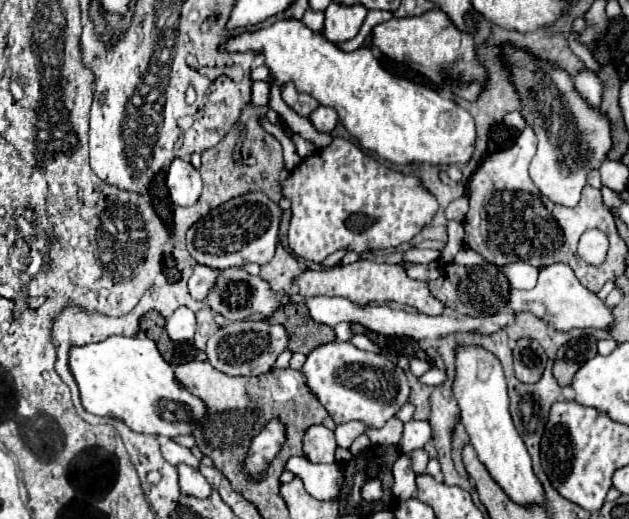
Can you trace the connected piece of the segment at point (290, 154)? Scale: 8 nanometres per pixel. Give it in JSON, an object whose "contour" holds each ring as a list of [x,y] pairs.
{"contour":[[[266,118],[262,120],[262,126],[266,128],[266,132],[274,134],[274,136],[280,140],[280,144],[282,144],[282,148],[284,148],[284,166],[286,166],[288,170],[294,170],[294,168],[300,164],[300,156],[296,154],[296,148],[294,148],[294,144],[292,144],[292,140],[290,140],[278,126],[270,124]]]}

